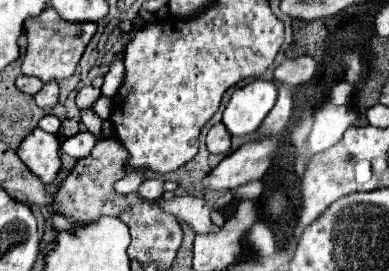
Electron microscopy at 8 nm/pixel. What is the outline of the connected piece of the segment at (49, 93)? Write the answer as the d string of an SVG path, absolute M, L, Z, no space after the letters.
M52 81L52 83L46 83L36 95L34 95L38 107L44 107L44 109L50 109L58 103L58 83Z

